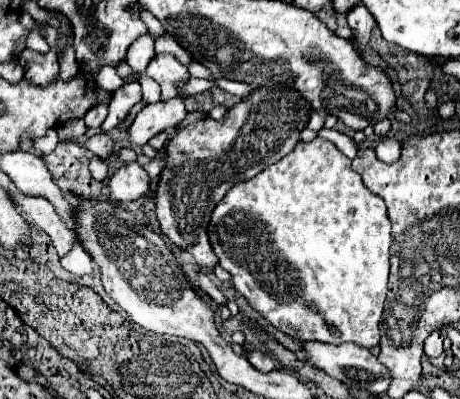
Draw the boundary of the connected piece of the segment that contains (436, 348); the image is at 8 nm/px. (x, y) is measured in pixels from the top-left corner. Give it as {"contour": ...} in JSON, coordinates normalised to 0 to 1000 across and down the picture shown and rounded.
{"contour":[[[946,827],[928,842],[924,887],[937,892],[937,897],[950,897],[950,892],[963,887],[963,837],[959,837],[959,827]]]}

